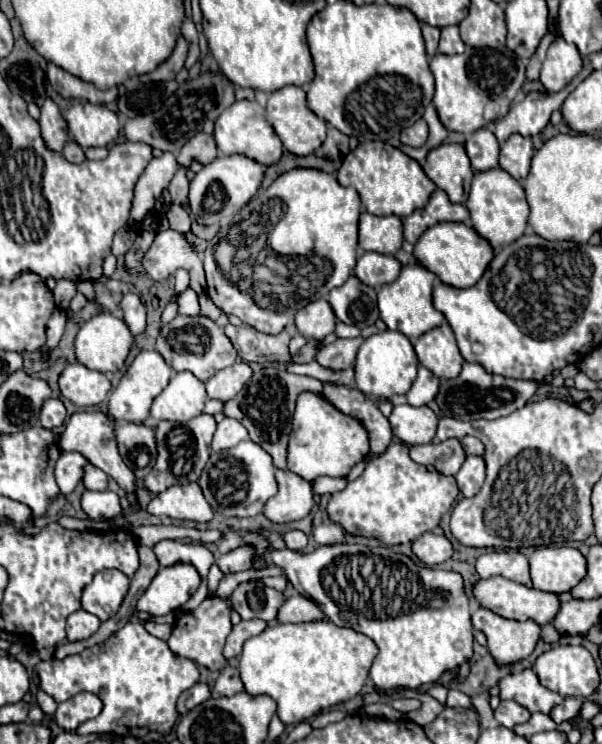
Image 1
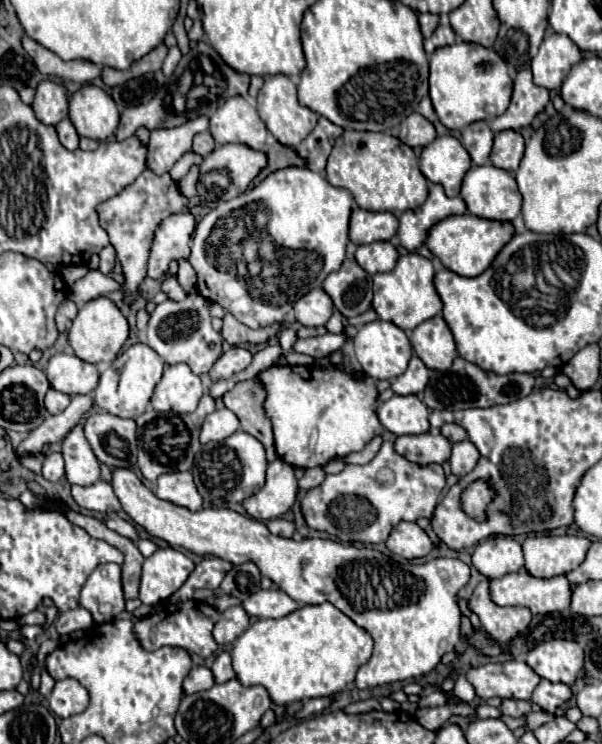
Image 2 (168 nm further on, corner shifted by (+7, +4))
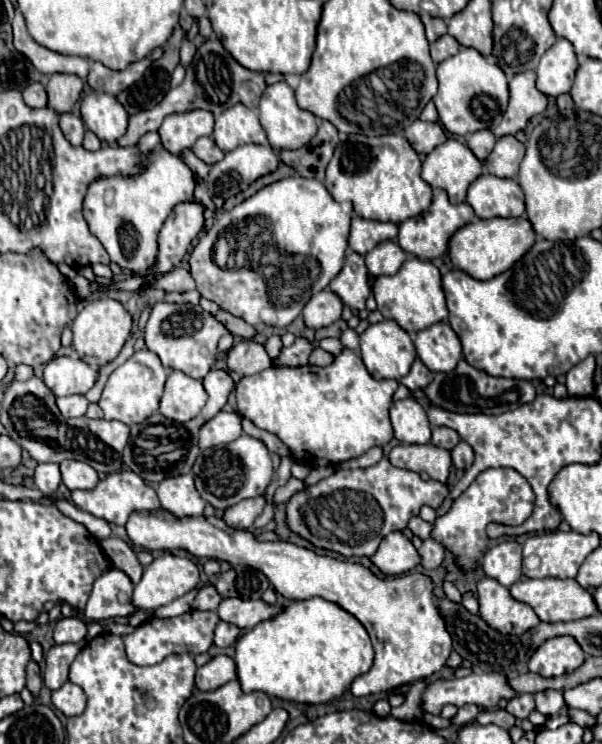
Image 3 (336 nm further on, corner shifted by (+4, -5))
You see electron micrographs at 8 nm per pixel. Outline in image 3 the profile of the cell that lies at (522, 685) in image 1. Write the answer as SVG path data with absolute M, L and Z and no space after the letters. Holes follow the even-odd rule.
M472 672L464 678L438 680L428 686L424 692L424 710L430 714L440 714L446 704L476 704L484 710L492 710L500 700L510 700L512 696L518 694L508 688L508 678L504 674Z

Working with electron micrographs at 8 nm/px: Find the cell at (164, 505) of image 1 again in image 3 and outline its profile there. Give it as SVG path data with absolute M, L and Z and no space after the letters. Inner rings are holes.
M192 474L162 480L156 492L162 508L174 516L202 516L204 512L206 502L196 492Z

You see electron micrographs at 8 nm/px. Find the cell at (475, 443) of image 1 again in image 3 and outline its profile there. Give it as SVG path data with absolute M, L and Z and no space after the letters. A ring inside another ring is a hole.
M434 428L432 430L432 442L438 446L438 448L446 448L446 450L452 450L458 442L460 442L460 436L456 430L452 428Z

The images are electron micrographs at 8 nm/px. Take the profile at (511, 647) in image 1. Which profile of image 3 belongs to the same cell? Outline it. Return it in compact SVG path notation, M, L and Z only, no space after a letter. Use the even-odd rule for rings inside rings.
M492 578L478 582L478 604L480 618L506 636L520 636L540 624L538 616L528 604L514 600L502 584Z

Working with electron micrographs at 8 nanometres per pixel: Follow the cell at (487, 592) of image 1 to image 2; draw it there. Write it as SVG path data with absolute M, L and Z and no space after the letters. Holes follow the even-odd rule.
M521 569L519 573L491 579L491 595L495 603L529 607L533 615L547 615L569 609L571 583L565 575L537 579Z

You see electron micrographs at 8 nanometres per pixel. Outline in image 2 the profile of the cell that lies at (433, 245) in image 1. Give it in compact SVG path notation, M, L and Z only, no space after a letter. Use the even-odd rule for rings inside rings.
M463 213L457 217L447 217L437 225L433 225L425 245L435 257L441 259L445 267L457 271L459 275L473 277L473 275L481 275L481 271L485 271L485 267L493 263L497 251L501 251L501 247L509 243L513 235L515 235L515 227L509 221L491 221L491 219L475 217L471 213Z

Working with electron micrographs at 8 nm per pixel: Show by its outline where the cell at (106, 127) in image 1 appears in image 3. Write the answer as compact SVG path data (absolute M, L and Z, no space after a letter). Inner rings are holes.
M90 92L82 98L80 114L88 130L92 130L98 140L114 144L124 136L128 128L128 114L124 106L106 92Z

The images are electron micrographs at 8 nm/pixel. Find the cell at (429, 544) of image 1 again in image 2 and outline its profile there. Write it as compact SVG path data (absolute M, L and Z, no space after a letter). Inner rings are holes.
M397 523L391 529L391 535L387 537L385 545L389 551L405 559L425 557L433 549L431 539L417 523Z

